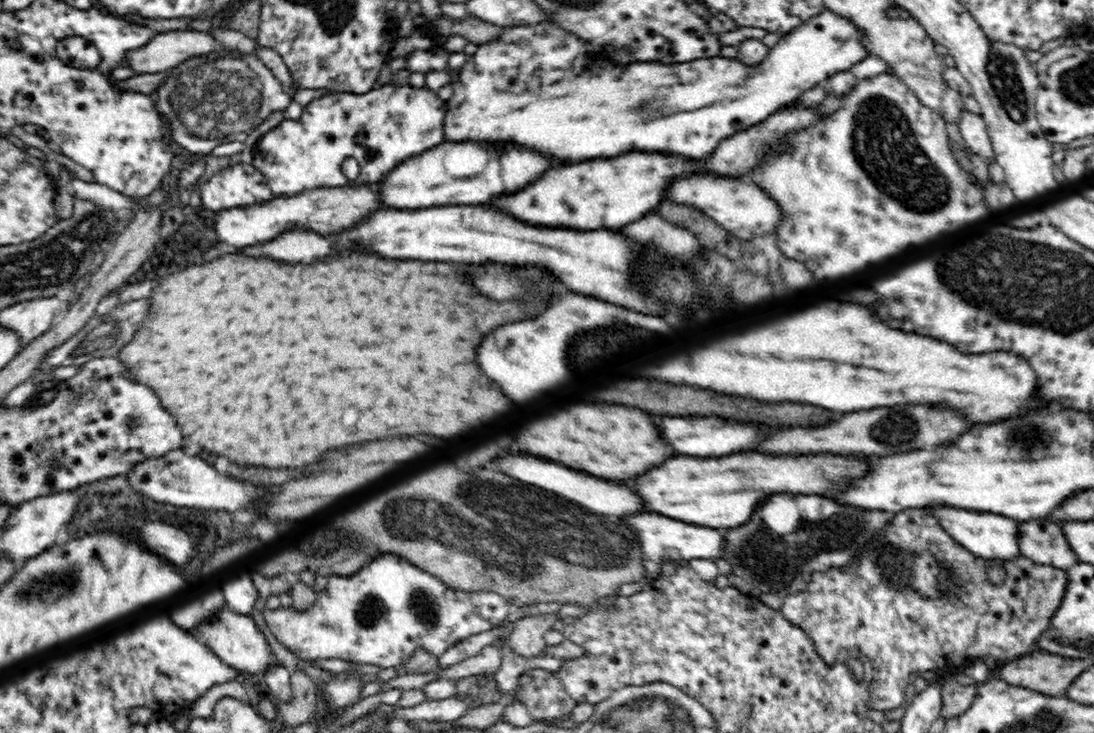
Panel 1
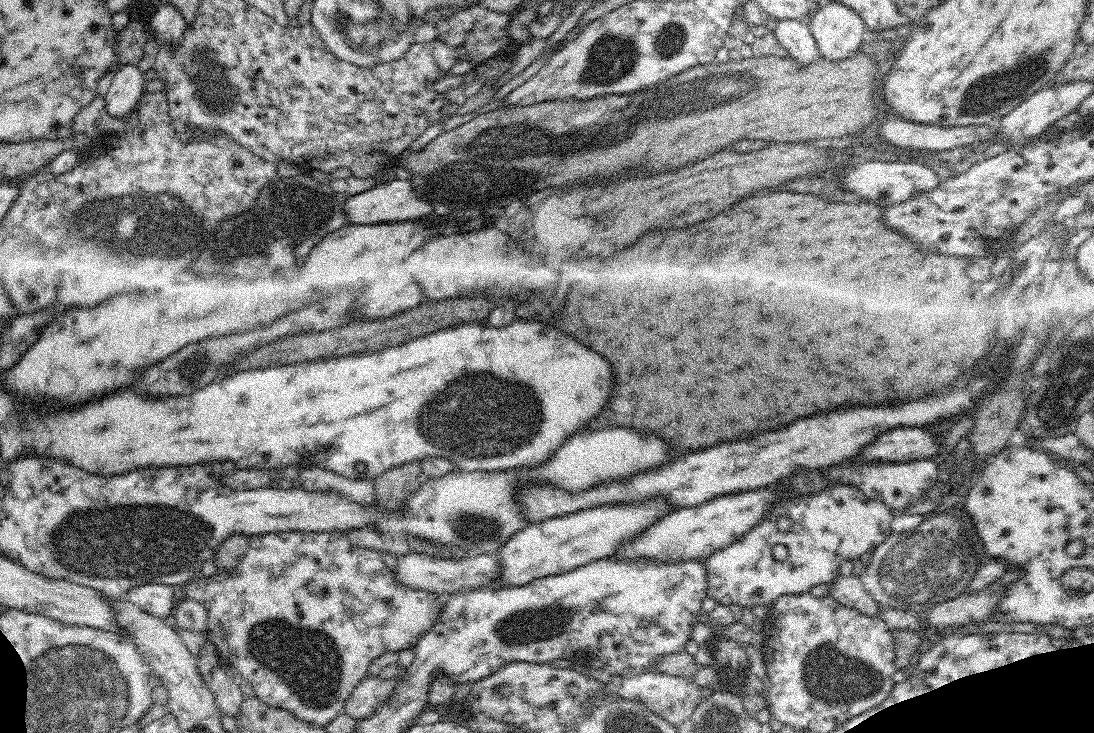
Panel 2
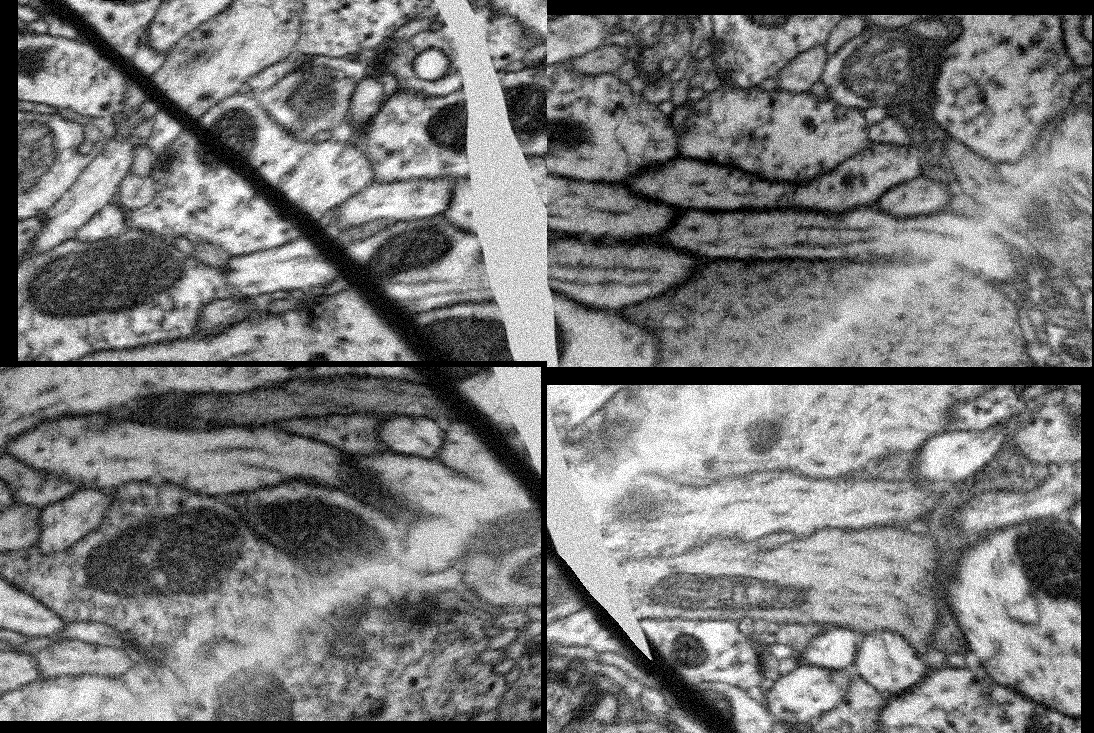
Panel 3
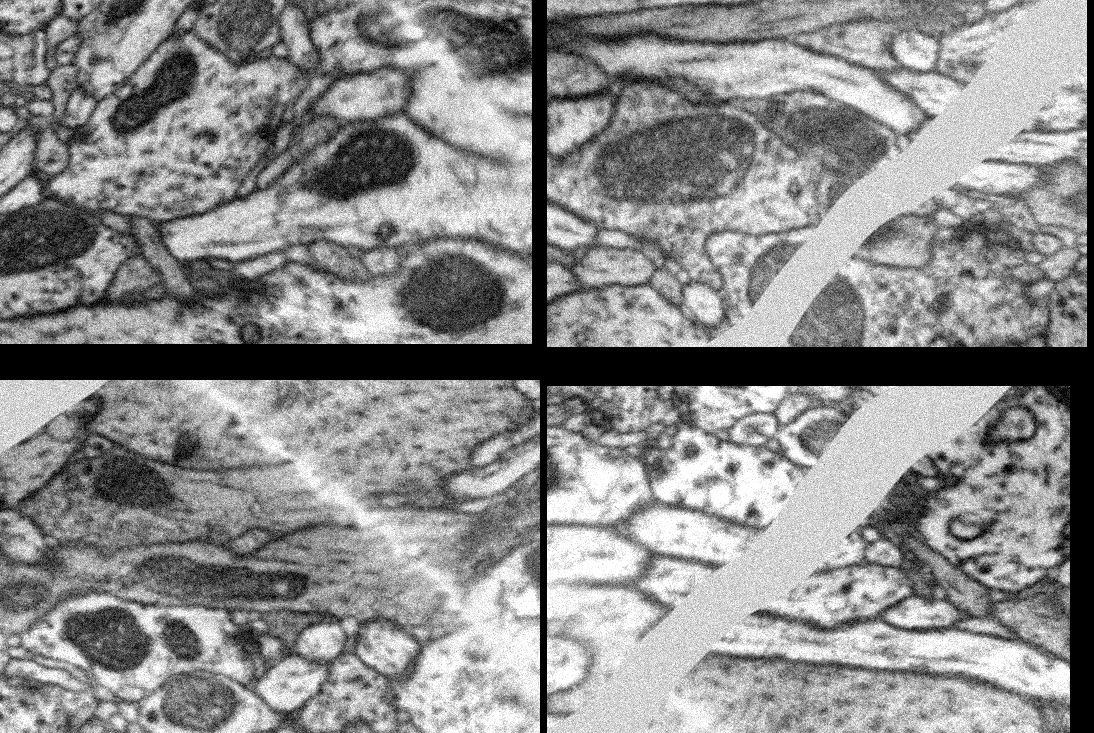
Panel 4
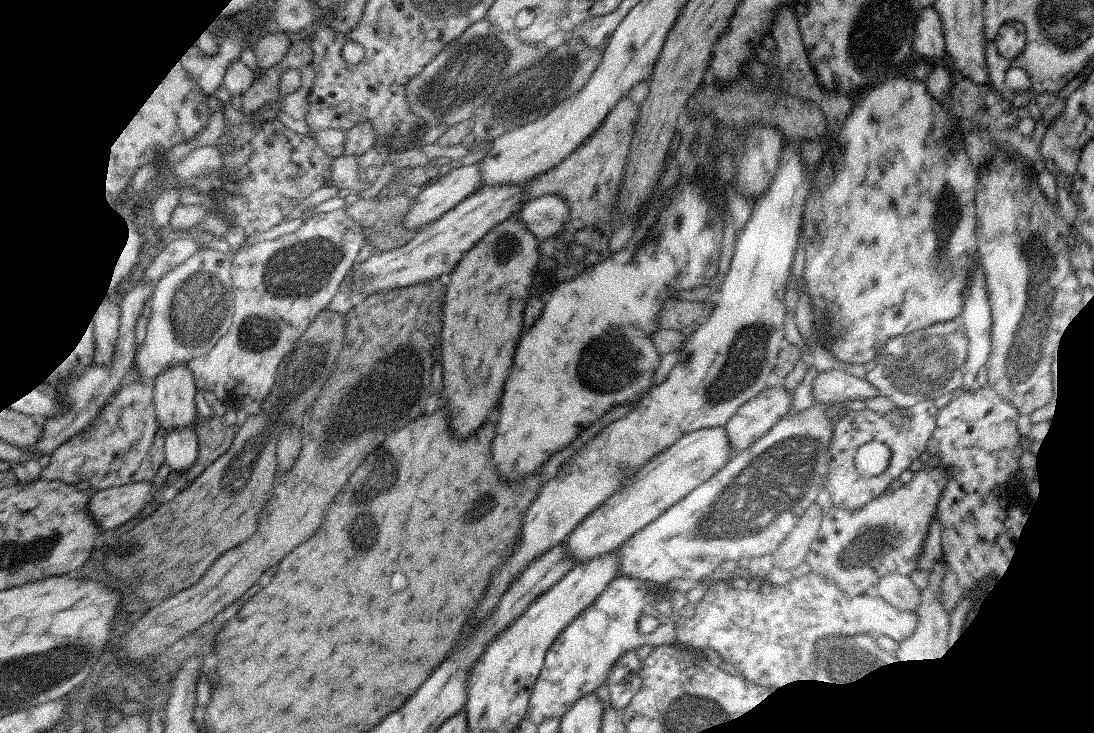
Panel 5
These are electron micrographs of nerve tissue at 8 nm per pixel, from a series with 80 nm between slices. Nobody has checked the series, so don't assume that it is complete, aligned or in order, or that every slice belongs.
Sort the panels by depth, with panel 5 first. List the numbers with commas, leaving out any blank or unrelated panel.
5, 4, 3, 2, 1

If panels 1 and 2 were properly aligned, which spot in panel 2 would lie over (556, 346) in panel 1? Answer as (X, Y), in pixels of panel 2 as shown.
(542, 411)

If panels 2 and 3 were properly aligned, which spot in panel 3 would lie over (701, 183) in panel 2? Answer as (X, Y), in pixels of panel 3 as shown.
(740, 509)

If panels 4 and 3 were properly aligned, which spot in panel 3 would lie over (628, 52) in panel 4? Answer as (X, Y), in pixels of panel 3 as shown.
(112, 448)

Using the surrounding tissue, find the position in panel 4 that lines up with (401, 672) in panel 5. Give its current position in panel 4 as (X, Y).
(895, 693)

